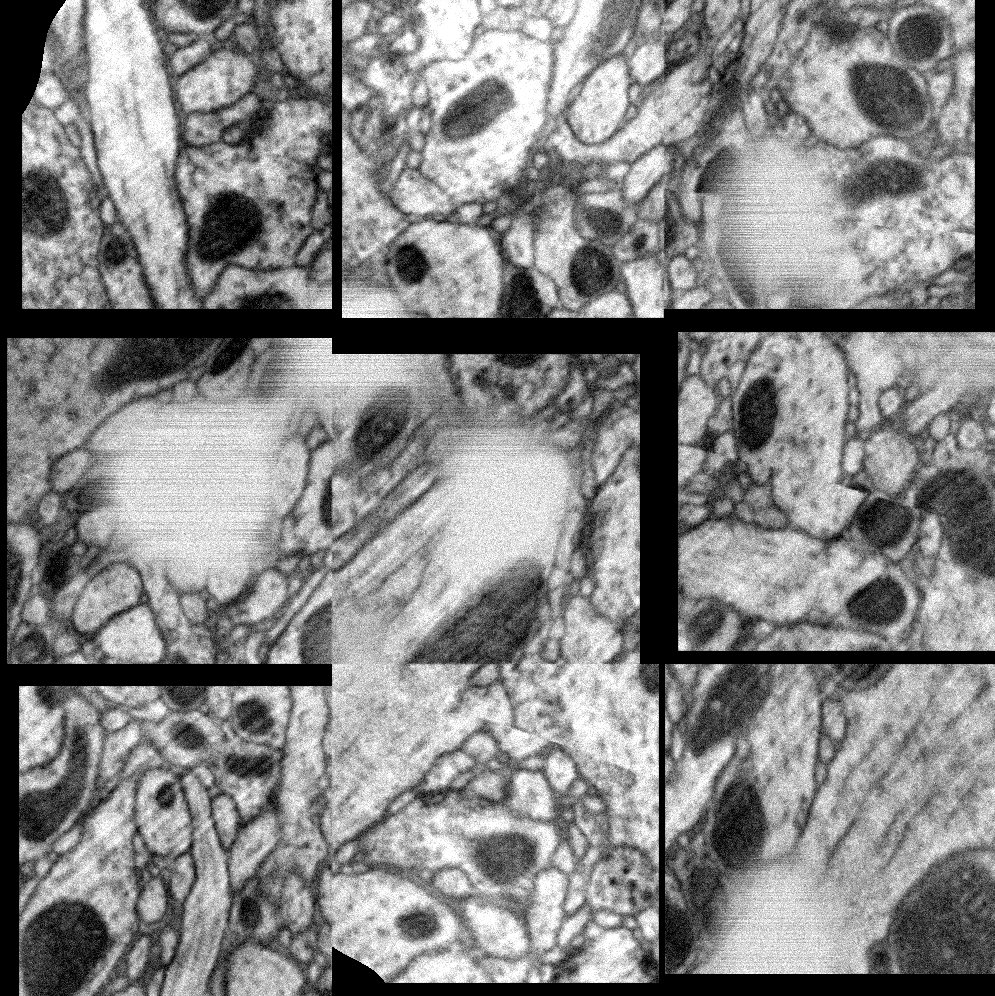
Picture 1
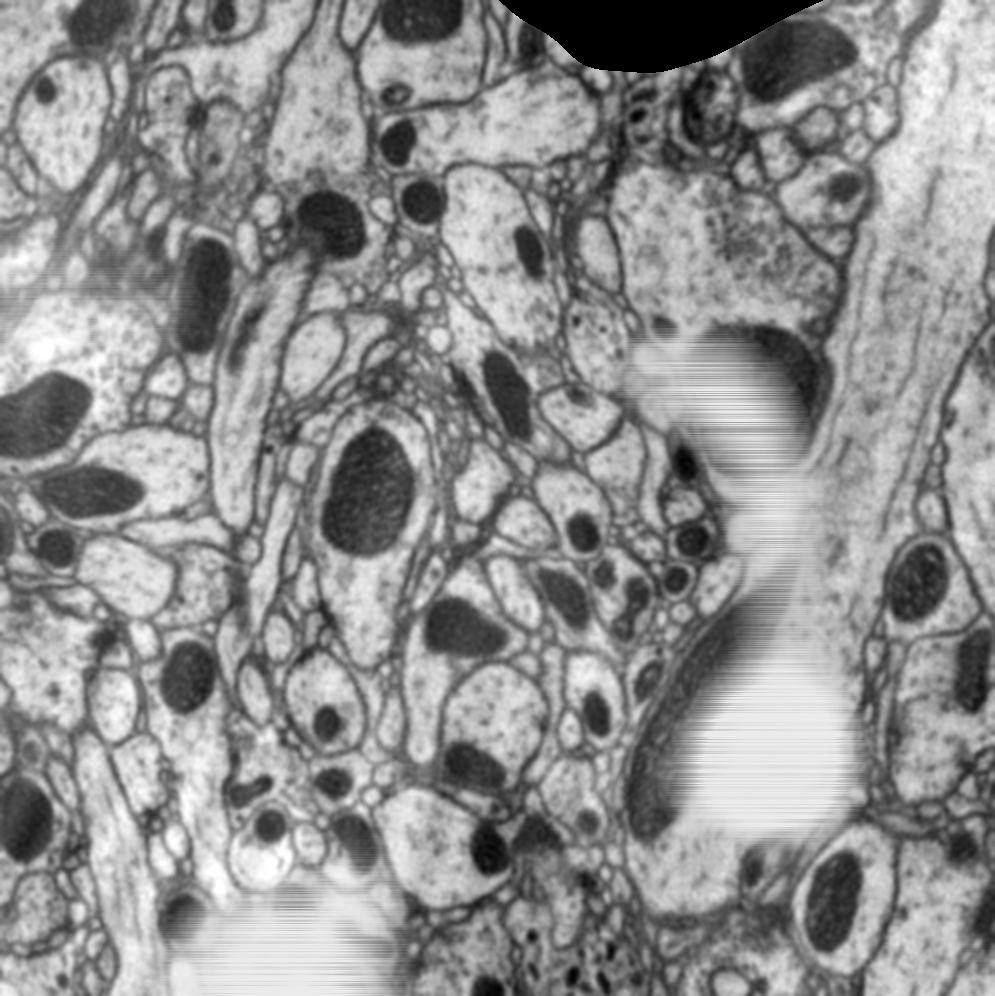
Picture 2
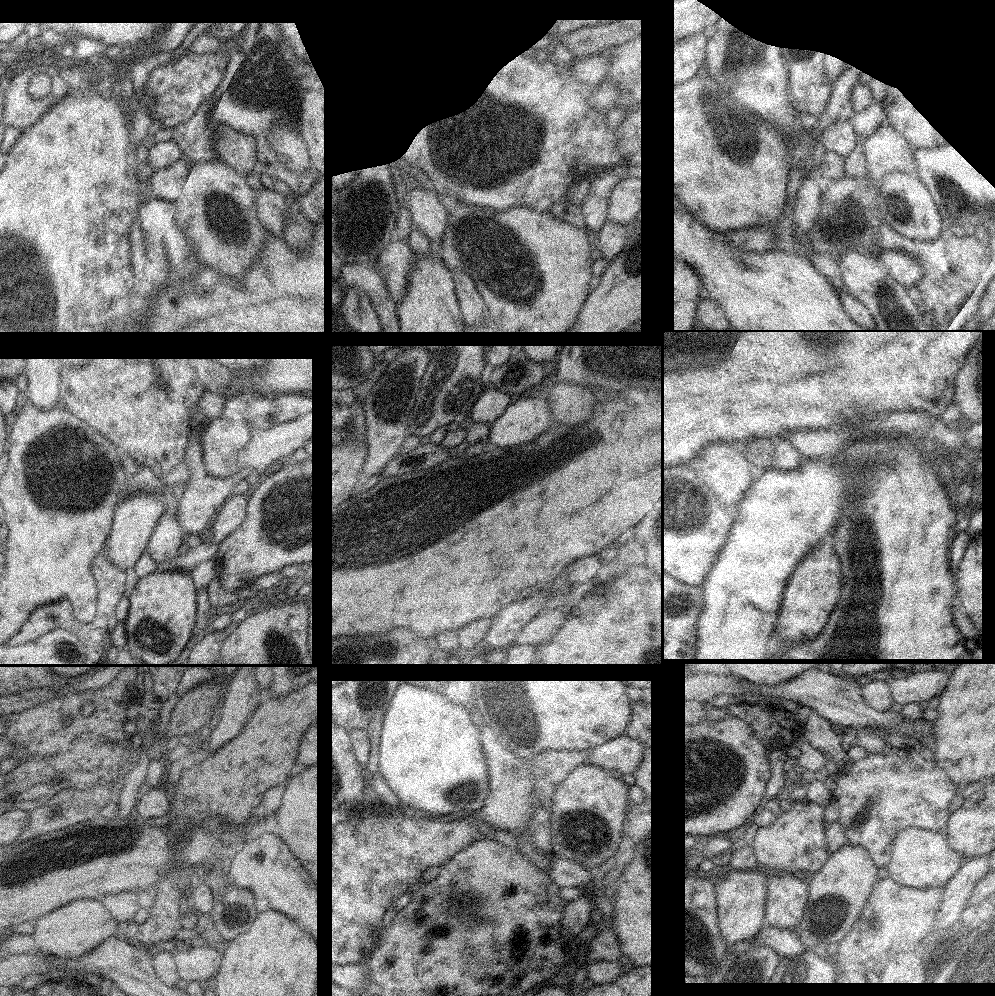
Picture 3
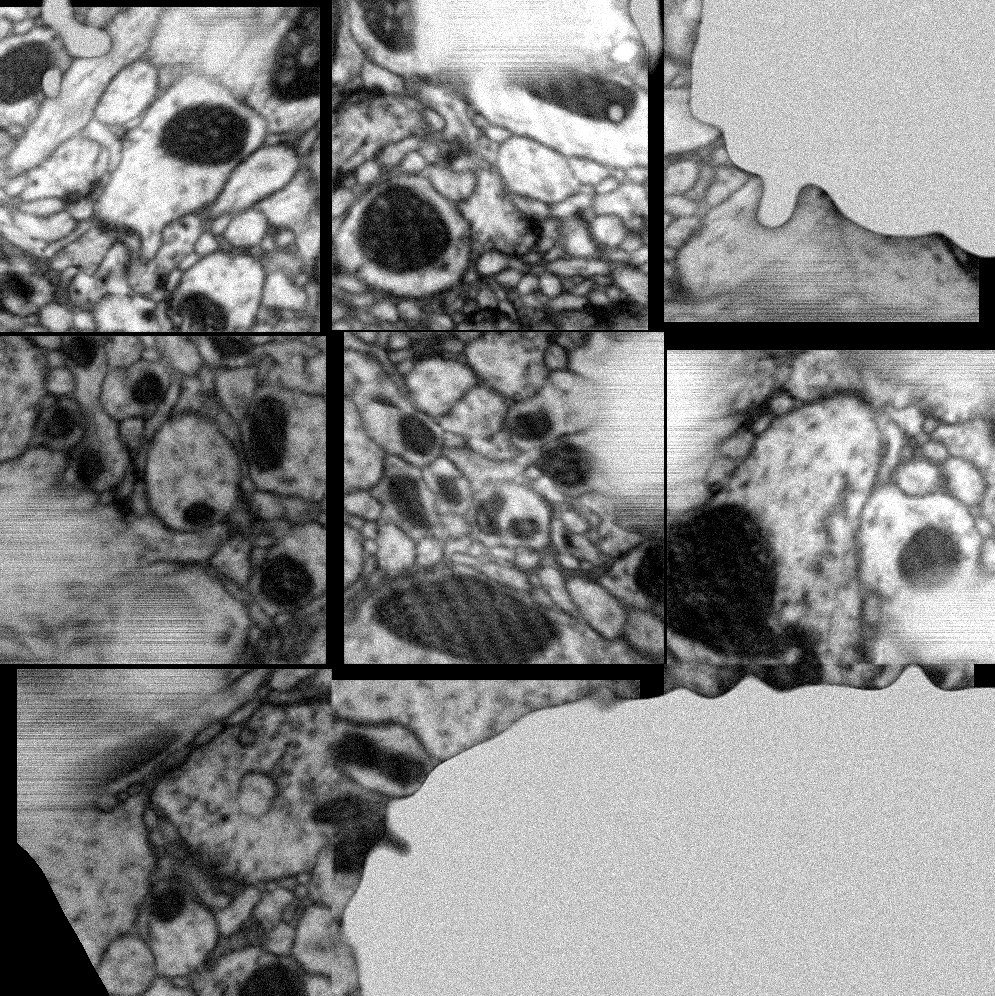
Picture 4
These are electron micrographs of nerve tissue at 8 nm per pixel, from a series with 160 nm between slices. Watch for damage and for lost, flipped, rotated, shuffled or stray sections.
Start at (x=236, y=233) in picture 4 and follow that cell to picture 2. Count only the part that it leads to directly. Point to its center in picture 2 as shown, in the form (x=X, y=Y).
(x=278, y=637)

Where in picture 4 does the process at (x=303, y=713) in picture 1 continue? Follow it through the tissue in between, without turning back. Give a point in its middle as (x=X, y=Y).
(x=177, y=161)

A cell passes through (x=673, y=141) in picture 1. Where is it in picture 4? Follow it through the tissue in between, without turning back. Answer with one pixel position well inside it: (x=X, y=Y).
(x=528, y=169)

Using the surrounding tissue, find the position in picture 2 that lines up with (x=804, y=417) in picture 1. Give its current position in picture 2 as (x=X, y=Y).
(x=497, y=271)

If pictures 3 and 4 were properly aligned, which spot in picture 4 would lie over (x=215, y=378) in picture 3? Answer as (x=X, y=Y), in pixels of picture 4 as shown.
(x=371, y=72)

